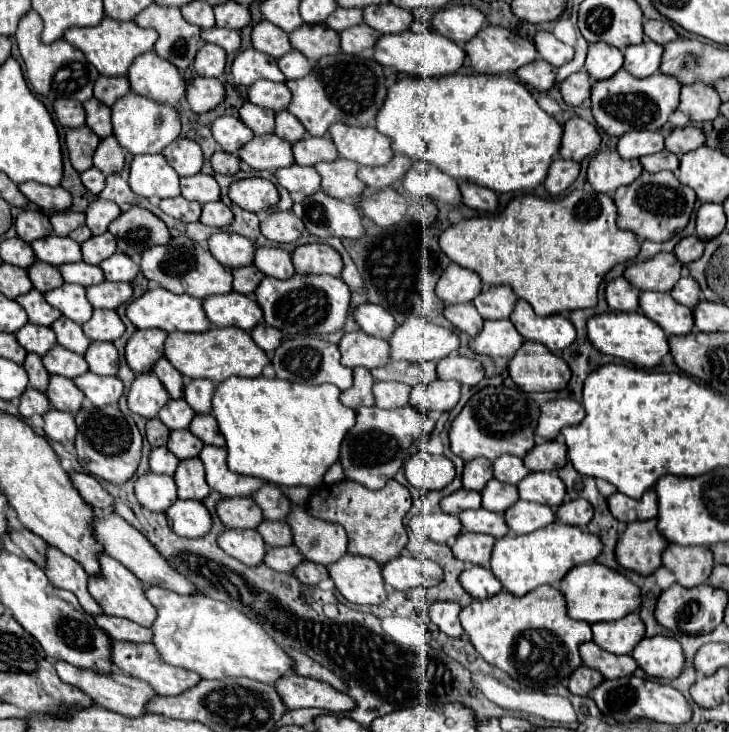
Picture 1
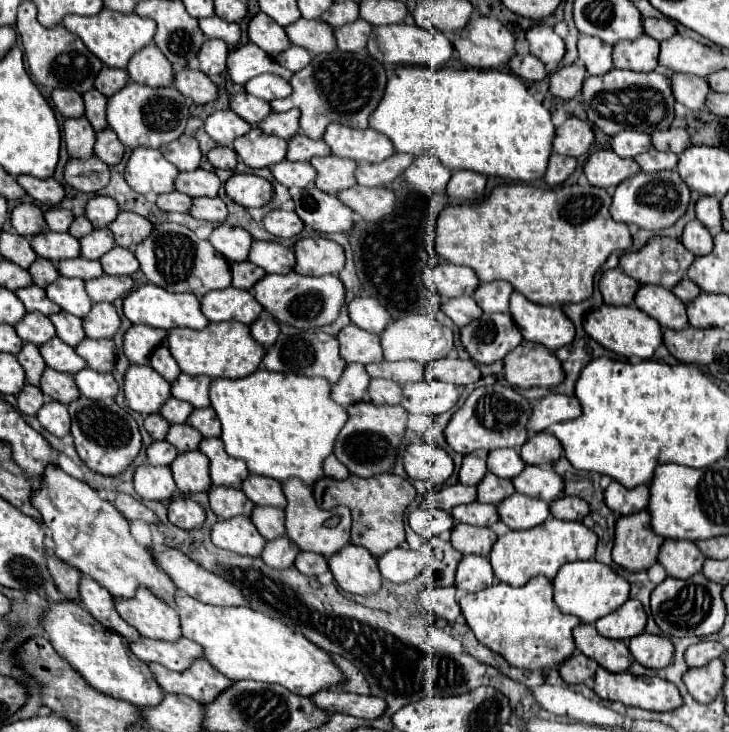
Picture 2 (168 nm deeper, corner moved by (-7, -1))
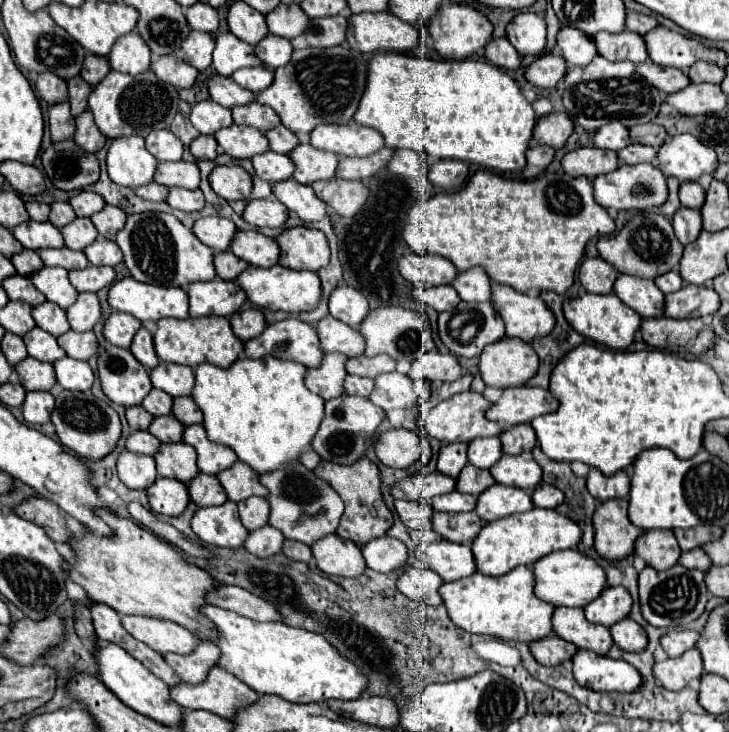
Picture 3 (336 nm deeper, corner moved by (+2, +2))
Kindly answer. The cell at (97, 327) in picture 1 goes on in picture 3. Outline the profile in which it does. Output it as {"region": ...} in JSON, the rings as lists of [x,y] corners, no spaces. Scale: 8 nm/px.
{"region":[[[88,292],[88,294],[78,294],[76,302],[66,310],[70,328],[76,332],[86,332],[92,330],[94,324],[100,320],[100,302],[98,296]]]}

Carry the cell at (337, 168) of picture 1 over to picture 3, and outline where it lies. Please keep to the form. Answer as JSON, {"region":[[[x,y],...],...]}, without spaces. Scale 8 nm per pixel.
{"region":[[[308,142],[298,144],[290,150],[290,160],[294,162],[294,178],[302,184],[312,184],[314,180],[330,180],[336,174],[338,156],[332,152],[322,152]]]}

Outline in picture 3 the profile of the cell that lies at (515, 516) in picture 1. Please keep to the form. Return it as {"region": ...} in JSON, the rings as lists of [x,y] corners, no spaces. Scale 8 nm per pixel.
{"region":[[[492,484],[476,500],[478,508],[474,512],[486,522],[510,514],[520,514],[532,508],[532,498],[524,490],[504,484]]]}

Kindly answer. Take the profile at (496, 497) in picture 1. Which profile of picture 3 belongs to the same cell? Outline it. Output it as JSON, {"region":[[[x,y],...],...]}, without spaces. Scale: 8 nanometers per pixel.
{"region":[[[466,464],[466,468],[462,468],[460,476],[456,478],[456,490],[478,496],[486,488],[490,488],[494,482],[496,480],[488,470],[480,470],[480,468],[474,468],[472,464]]]}

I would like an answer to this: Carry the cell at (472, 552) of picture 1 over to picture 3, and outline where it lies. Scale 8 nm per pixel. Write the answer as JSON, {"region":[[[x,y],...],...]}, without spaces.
{"region":[[[434,512],[432,516],[432,528],[450,542],[458,544],[472,544],[476,534],[482,528],[482,520],[476,516],[476,512]]]}

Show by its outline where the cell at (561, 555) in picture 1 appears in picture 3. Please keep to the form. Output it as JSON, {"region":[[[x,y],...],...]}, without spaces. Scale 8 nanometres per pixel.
{"region":[[[532,508],[530,512],[522,512],[518,516],[504,516],[502,520],[484,524],[482,532],[478,532],[478,536],[472,542],[472,554],[478,572],[488,576],[502,576],[520,564],[532,566],[538,558],[550,552],[576,548],[580,538],[582,530],[570,518],[558,514],[556,510]]]}

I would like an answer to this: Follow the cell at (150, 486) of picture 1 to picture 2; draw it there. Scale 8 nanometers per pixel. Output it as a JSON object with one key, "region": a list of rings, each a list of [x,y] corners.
{"region":[[[145,463],[145,465],[137,467],[133,481],[135,481],[135,491],[143,499],[167,503],[177,493],[177,487],[175,487],[169,467],[155,467],[155,465]]]}

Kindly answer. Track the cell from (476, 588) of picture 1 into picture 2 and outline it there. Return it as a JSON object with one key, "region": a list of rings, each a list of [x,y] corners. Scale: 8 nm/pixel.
{"region":[[[465,555],[459,561],[457,567],[457,581],[455,587],[457,589],[465,589],[465,591],[483,591],[487,587],[491,587],[495,583],[495,575],[491,569],[491,563],[487,557],[483,555]]]}

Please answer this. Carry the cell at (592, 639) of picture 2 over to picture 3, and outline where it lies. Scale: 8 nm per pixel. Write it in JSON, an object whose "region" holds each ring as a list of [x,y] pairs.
{"region":[[[556,608],[552,616],[552,630],[578,648],[588,648],[596,654],[606,654],[614,644],[610,630],[600,624],[590,624],[582,608]]]}

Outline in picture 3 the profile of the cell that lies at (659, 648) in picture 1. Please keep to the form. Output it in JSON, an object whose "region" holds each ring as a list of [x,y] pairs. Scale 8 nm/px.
{"region":[[[630,618],[620,620],[618,624],[612,624],[610,634],[612,634],[616,646],[620,646],[626,652],[640,652],[648,644],[644,628],[640,624],[636,624],[634,620],[630,620]]]}

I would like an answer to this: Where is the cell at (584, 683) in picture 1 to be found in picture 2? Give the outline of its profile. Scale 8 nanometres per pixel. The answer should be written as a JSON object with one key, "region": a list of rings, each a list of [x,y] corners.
{"region":[[[577,651],[573,657],[569,657],[569,659],[559,667],[559,673],[561,673],[561,677],[565,679],[565,683],[575,685],[575,683],[585,683],[587,679],[593,679],[597,667],[599,667],[599,665],[597,665],[593,659],[585,657],[583,653]]]}

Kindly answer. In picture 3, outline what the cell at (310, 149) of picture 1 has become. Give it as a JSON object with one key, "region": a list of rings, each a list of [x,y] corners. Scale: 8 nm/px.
{"region":[[[278,124],[276,128],[272,128],[270,132],[264,134],[268,138],[268,144],[270,144],[270,150],[274,152],[280,152],[280,154],[288,154],[294,146],[298,146],[298,138],[294,132],[290,132],[286,126]]]}

